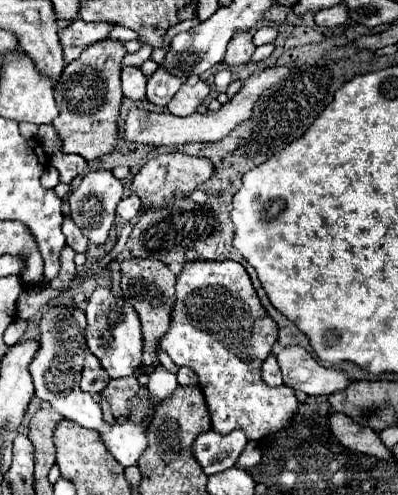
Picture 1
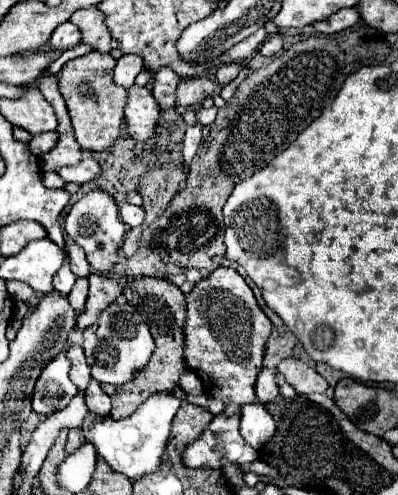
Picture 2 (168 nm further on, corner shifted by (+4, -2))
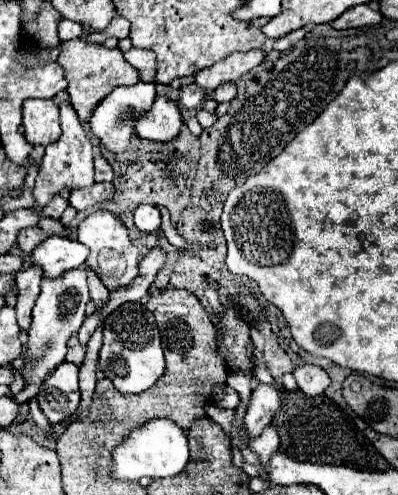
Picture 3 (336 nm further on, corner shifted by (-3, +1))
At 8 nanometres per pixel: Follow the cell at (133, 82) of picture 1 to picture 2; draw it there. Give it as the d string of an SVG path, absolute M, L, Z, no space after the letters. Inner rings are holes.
M133 85L127 91L129 91L129 101L125 107L127 131L133 139L147 141L149 137L155 135L161 107L145 87Z

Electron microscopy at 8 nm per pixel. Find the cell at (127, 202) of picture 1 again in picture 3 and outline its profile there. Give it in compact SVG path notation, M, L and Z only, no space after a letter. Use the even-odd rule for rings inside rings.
M142 204L134 210L134 224L142 232L154 232L160 226L160 212L156 206Z

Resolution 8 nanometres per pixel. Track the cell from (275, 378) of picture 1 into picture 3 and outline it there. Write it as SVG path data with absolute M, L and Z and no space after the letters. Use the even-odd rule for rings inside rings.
M258 384L252 392L252 400L244 418L244 426L246 432L250 434L250 438L256 438L262 434L264 426L268 426L272 422L272 416L276 414L276 410L282 406L282 392L280 386L274 384Z

